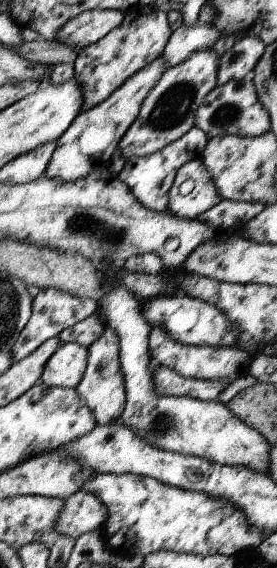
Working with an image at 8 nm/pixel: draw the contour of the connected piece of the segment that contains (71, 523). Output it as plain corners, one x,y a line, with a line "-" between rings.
79,491
65,499
65,505
55,521
55,531
65,537
79,538
87,531
100,530
107,521
107,509
93,493

